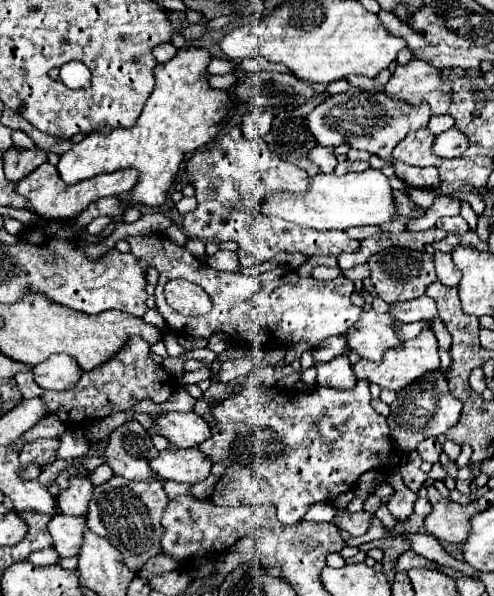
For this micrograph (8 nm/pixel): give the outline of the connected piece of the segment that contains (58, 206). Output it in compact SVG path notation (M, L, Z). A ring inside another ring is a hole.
M44 162L30 176L16 182L16 194L20 194L28 202L30 212L34 212L46 220L60 220L60 218L64 220L64 218L76 218L88 204L92 204L100 198L126 194L126 190L130 190L130 186L134 186L136 178L138 178L138 174L134 174L134 170L118 170L114 174L100 174L100 176L94 176L86 182L66 186L62 182L62 178L58 178L56 166Z

